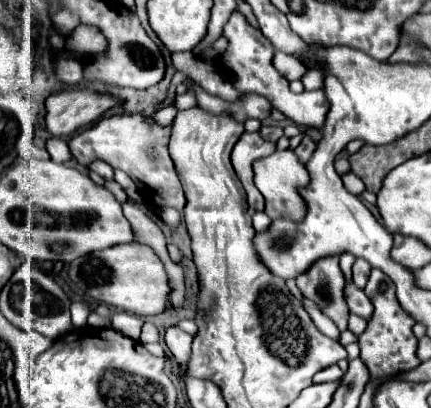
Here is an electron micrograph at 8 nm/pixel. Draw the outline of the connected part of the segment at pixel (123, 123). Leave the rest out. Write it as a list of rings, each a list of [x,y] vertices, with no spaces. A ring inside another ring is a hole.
[[[118,113],[76,133],[68,141],[68,147],[76,163],[88,167],[92,161],[102,159],[114,169],[122,169],[156,207],[174,207],[176,211],[182,211],[186,199],[174,171],[174,163],[168,155],[168,139],[170,127],[160,127],[152,117],[144,117],[140,113]]]

